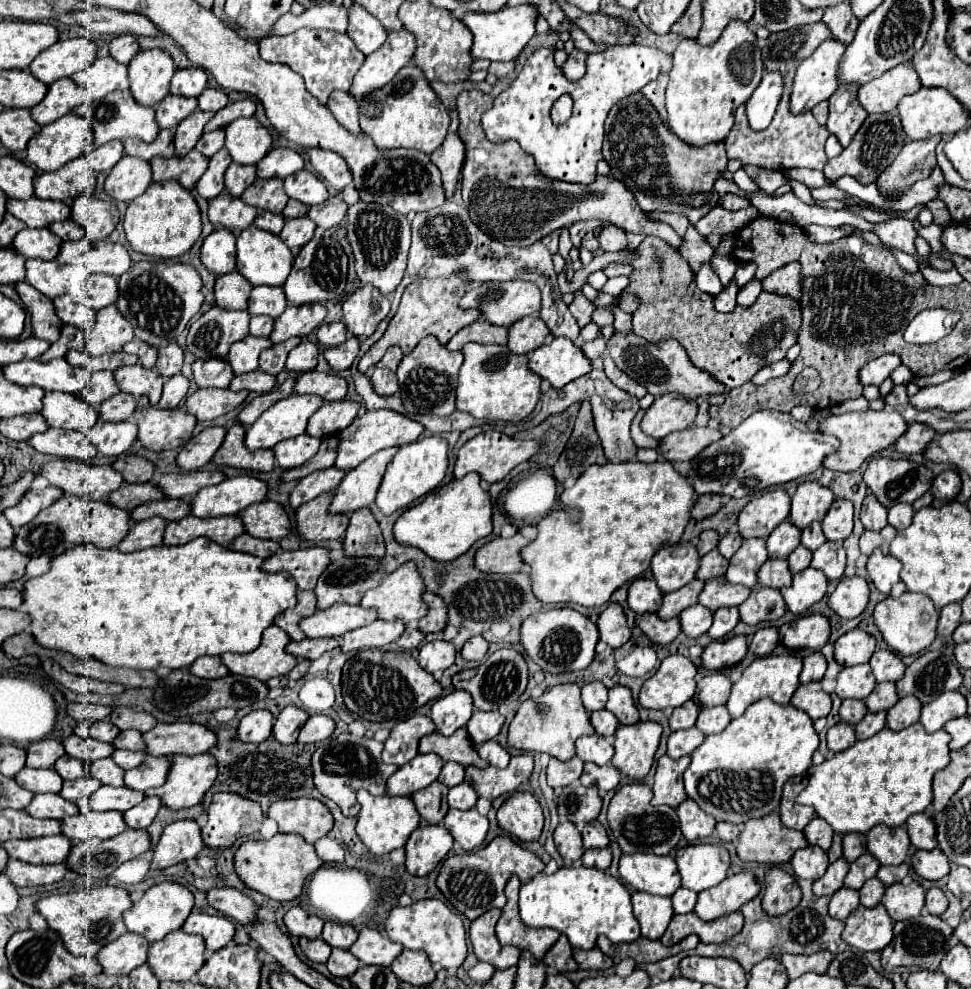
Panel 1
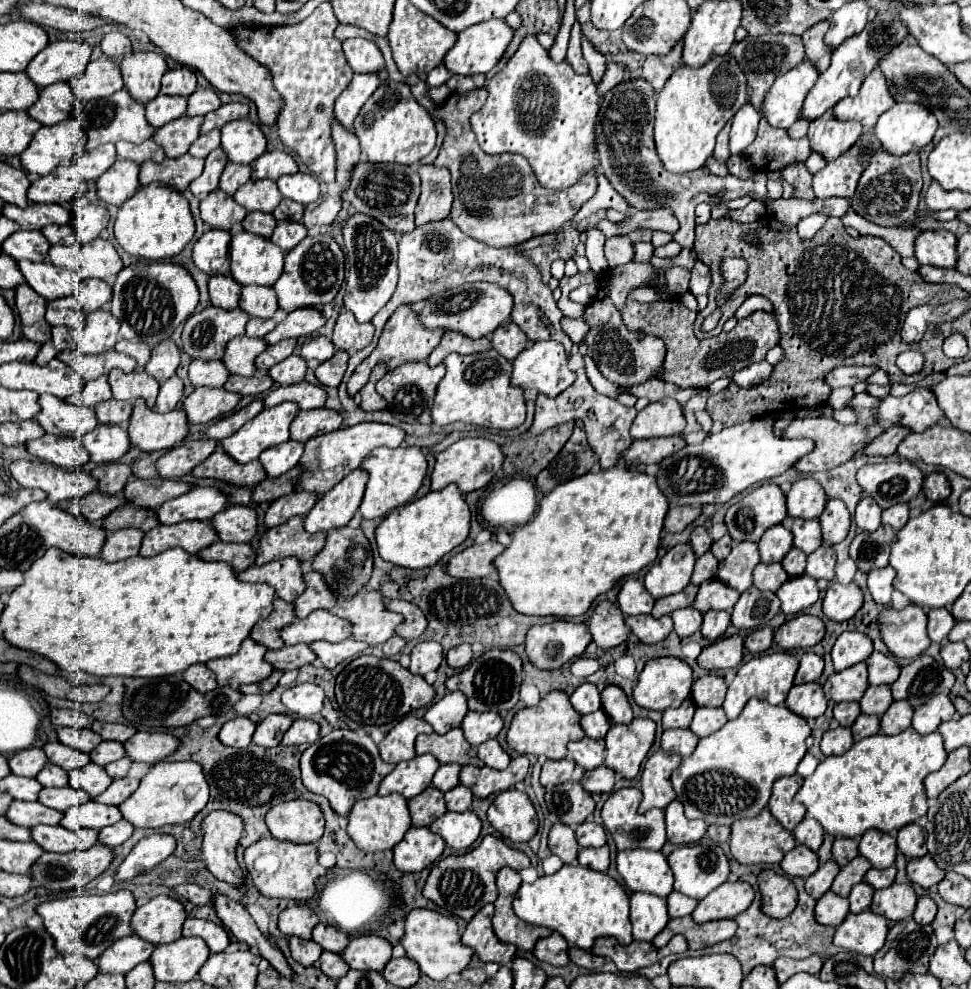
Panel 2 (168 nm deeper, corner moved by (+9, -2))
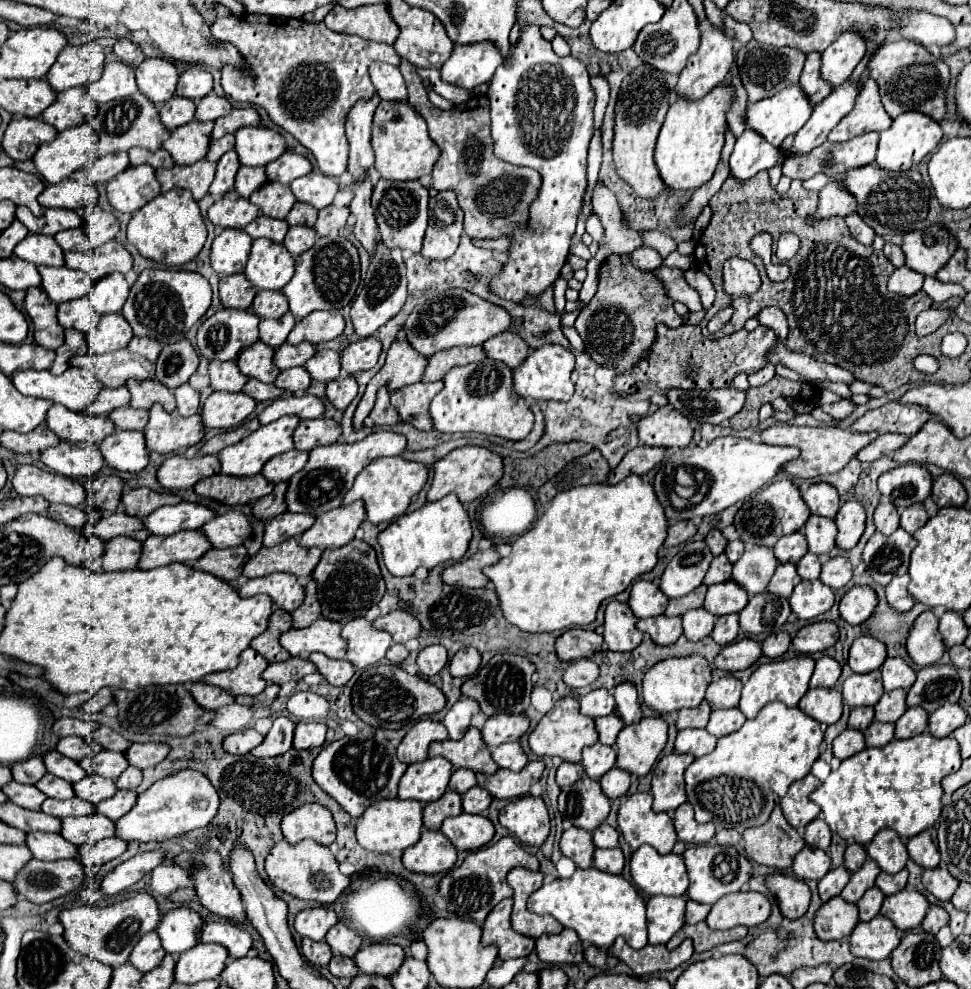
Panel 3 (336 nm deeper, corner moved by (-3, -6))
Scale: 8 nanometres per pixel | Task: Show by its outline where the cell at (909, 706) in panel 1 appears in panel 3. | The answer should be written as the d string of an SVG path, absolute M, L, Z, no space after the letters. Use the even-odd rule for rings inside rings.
M908 708L896 722L896 738L912 738L922 734L928 726L928 714L922 708Z

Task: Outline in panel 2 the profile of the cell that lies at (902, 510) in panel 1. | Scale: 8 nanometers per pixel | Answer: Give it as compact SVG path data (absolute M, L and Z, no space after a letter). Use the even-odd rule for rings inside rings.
M894 504L882 512L882 524L892 526L894 530L900 530L906 522L908 522L908 506L906 504Z

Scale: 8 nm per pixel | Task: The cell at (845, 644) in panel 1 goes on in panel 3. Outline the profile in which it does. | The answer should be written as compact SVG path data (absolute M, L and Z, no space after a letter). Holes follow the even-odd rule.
M860 636L854 640L848 656L848 664L854 672L864 674L878 670L886 660L886 648L872 636Z

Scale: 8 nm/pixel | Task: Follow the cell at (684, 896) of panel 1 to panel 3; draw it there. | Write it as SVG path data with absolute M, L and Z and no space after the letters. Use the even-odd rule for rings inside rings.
M688 900L688 906L686 906L686 924L698 924L698 922L706 920L708 912L710 912L708 904L696 904L696 902Z

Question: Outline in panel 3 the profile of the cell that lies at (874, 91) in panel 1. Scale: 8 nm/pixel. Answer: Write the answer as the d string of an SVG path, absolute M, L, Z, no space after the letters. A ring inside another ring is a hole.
M868 78L858 96L856 96L856 104L852 108L850 114L846 114L836 128L832 128L832 132L828 134L830 142L846 142L854 136L866 134L866 132L882 132L892 124L892 118L886 114L882 102L880 102L880 94L878 94L878 86L872 78Z

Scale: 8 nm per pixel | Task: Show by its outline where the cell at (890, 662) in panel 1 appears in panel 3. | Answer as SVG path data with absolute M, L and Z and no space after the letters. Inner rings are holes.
M888 658L881 666L881 676L885 692L896 688L908 690L916 680L916 672L902 658Z

